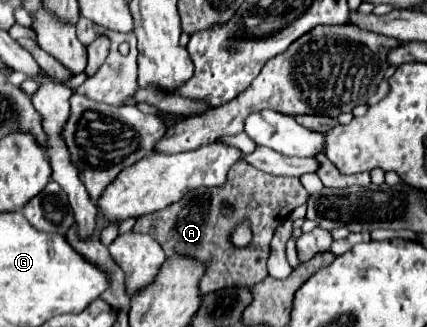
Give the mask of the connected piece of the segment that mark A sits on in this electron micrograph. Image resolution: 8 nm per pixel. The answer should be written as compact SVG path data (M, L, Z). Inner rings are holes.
M236 162L232 166L232 170L228 172L228 178L222 186L218 188L208 188L208 190L192 190L188 192L180 202L156 212L156 214L148 214L148 216L140 216L132 228L132 232L142 232L142 234L150 234L152 238L156 238L156 242L160 242L160 246L166 252L166 258L170 258L172 254L184 254L196 260L202 260L206 264L206 272L200 278L200 292L214 292L220 288L228 288L228 286L238 286L238 284L246 284L246 286L254 286L258 282L262 282L268 276L266 270L266 260L270 254L270 240L274 236L274 230L288 220L288 214L296 208L302 206L308 200L308 192L304 190L304 186L300 184L298 178L284 178L284 176L272 176L266 172L256 170L254 166L250 166L248 162ZM224 208L232 208L234 214L232 216L224 216L222 210ZM242 220L250 220L252 222L252 244L248 248L234 248L230 244L230 230L242 222Z

